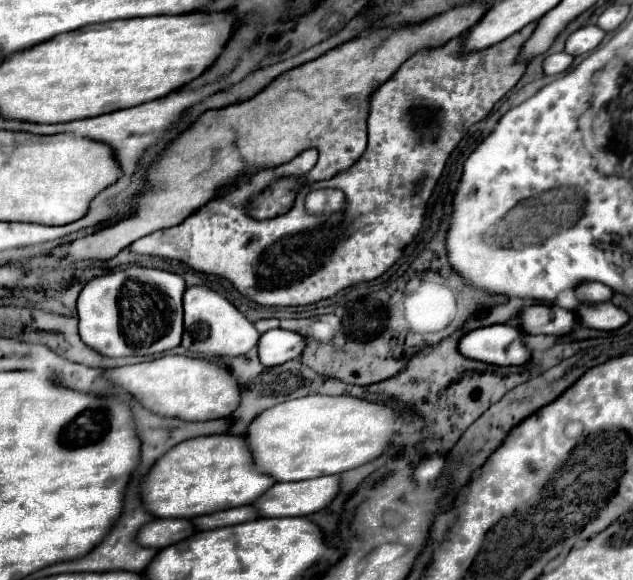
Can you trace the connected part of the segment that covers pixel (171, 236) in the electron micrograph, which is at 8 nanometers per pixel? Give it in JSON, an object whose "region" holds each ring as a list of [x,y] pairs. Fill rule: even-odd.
{"region":[[[536,22],[526,26],[526,30],[520,30],[518,34],[514,34],[514,38],[506,38],[506,42],[500,42],[498,46],[492,46],[490,50],[482,50],[482,54],[470,54],[470,58],[458,58],[458,38],[456,40],[450,40],[446,46],[438,48],[438,50],[422,50],[422,54],[414,54],[414,58],[410,58],[406,64],[402,64],[398,68],[398,74],[394,74],[386,84],[382,84],[380,88],[376,88],[370,96],[370,118],[368,118],[368,150],[362,154],[362,158],[358,160],[358,164],[354,164],[350,170],[346,170],[344,174],[338,174],[330,180],[320,180],[320,182],[306,182],[300,186],[300,190],[296,192],[296,200],[294,200],[294,206],[292,210],[288,210],[286,214],[278,216],[278,218],[270,218],[270,220],[254,220],[252,216],[248,216],[248,203],[251,196],[266,190],[266,186],[274,184],[276,180],[280,178],[302,178],[306,172],[310,172],[314,166],[316,166],[316,160],[318,160],[318,152],[302,152],[298,154],[294,160],[282,164],[282,166],[276,166],[276,168],[270,168],[270,170],[262,170],[258,174],[254,174],[250,178],[250,182],[244,182],[240,180],[238,186],[226,190],[222,196],[210,200],[202,210],[198,210],[196,214],[192,214],[190,218],[186,218],[186,222],[182,222],[180,226],[174,226],[170,230],[160,230],[160,232],[154,232],[154,234],[148,234],[146,238],[142,240],[136,240],[132,246],[130,246],[130,252],[134,254],[142,254],[142,256],[160,256],[160,258],[170,258],[170,260],[180,260],[184,262],[188,268],[196,270],[196,272],[202,272],[202,274],[214,274],[214,276],[222,276],[226,280],[232,282],[232,286],[248,300],[260,304],[260,306],[306,306],[306,304],[314,304],[314,302],[320,302],[324,298],[332,298],[336,296],[338,292],[350,288],[350,286],[356,286],[360,282],[370,282],[370,280],[376,280],[380,278],[390,266],[396,264],[396,260],[402,256],[402,250],[412,244],[416,240],[416,236],[420,234],[422,226],[424,226],[424,216],[426,216],[426,204],[434,192],[434,186],[436,182],[440,180],[442,176],[442,170],[444,170],[444,164],[446,160],[450,158],[450,154],[454,152],[454,148],[460,144],[460,140],[466,136],[466,132],[470,130],[472,124],[484,120],[488,116],[488,112],[494,108],[494,104],[510,90],[514,88],[514,84],[520,80],[520,76],[524,74],[526,70],[526,64],[518,62],[518,54],[520,54],[520,48],[524,46],[524,42],[530,38],[530,34],[534,32],[536,28]],[[314,188],[338,188],[346,194],[348,198],[348,204],[346,204],[346,210],[338,212],[338,214],[332,214],[332,216],[310,216],[306,214],[306,208],[304,208],[304,198],[310,190]]]}

